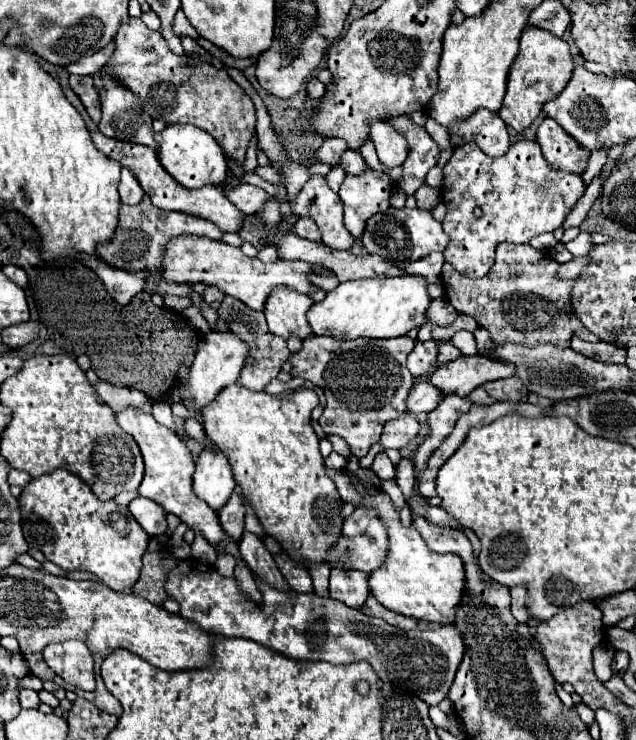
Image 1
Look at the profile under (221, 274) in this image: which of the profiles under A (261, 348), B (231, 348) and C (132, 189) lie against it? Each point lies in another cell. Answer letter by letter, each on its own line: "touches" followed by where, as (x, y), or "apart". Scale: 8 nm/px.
A: touches (244, 303)
B: apart
C: apart

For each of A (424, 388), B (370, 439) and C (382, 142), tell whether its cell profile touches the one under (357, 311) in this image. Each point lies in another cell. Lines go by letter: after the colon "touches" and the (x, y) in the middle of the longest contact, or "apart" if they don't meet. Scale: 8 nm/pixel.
A: apart
B: touches (359, 338)
C: apart

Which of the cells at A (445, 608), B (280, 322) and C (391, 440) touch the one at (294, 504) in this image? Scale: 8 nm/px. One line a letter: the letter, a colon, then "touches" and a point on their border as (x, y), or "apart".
A: touches (334, 484)
B: apart
C: apart

